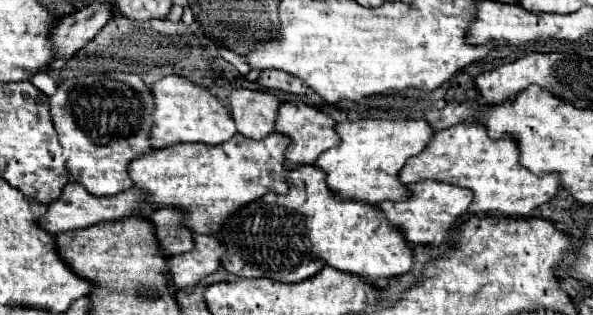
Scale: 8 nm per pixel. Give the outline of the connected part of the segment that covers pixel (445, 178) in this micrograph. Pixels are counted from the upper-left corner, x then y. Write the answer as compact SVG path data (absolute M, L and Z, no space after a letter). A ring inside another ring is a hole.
M469 121L435 131L425 149L419 155L409 157L399 171L399 181L405 185L419 183L423 179L471 189L473 201L469 205L469 213L499 211L509 217L527 217L535 207L551 201L561 189L557 175L537 177L519 167L517 145L513 139L489 139L485 127L481 129L477 123Z

